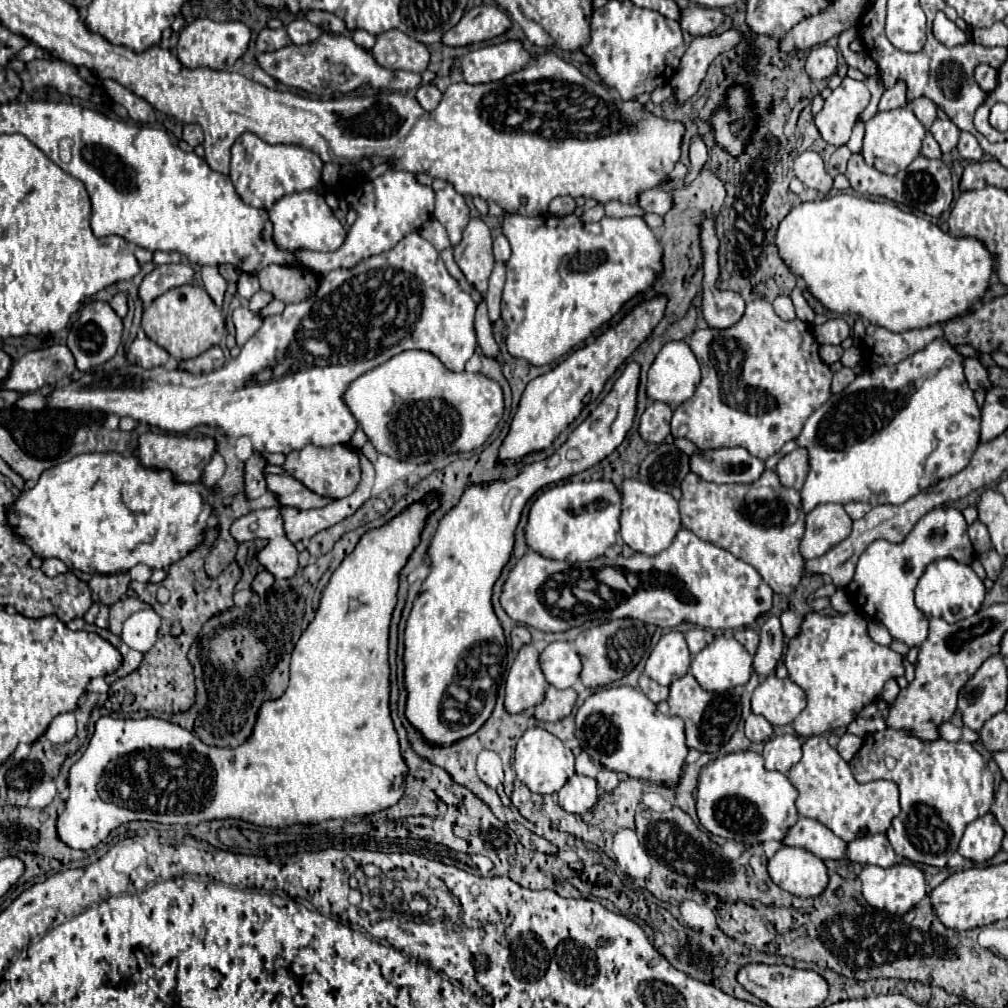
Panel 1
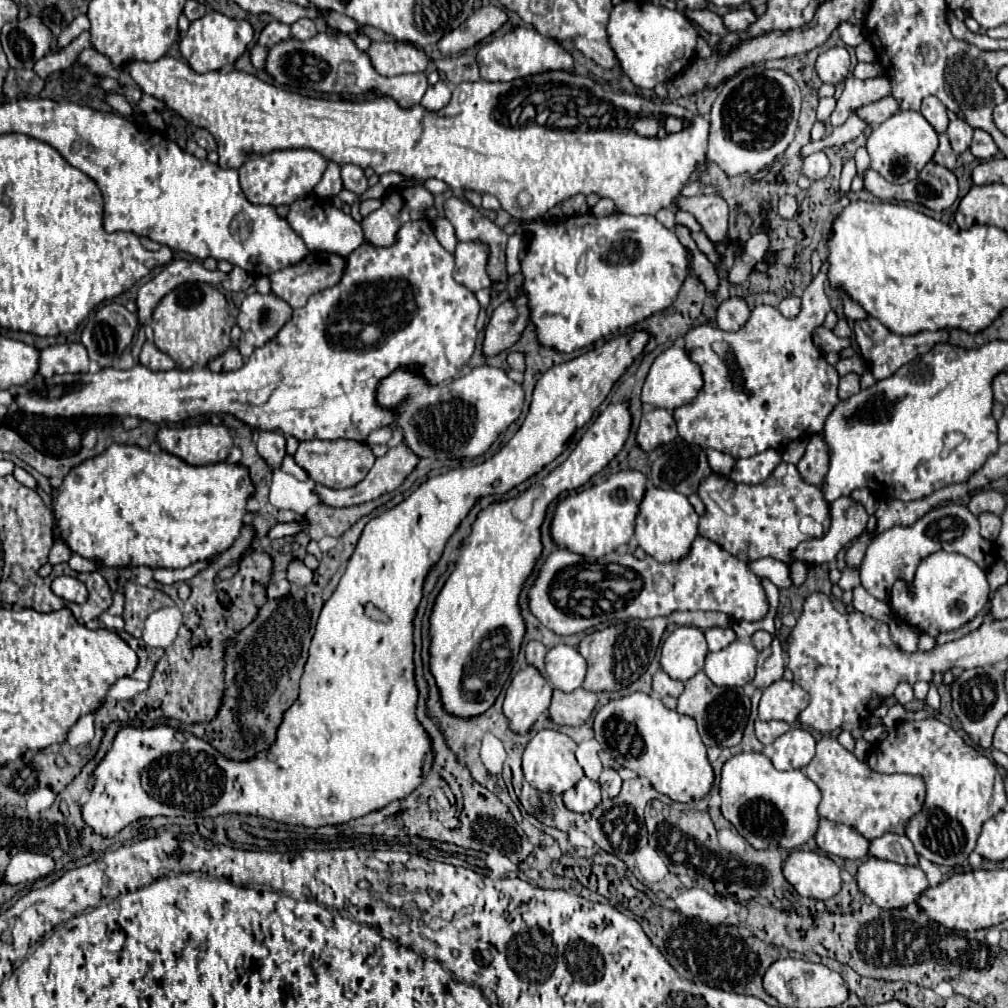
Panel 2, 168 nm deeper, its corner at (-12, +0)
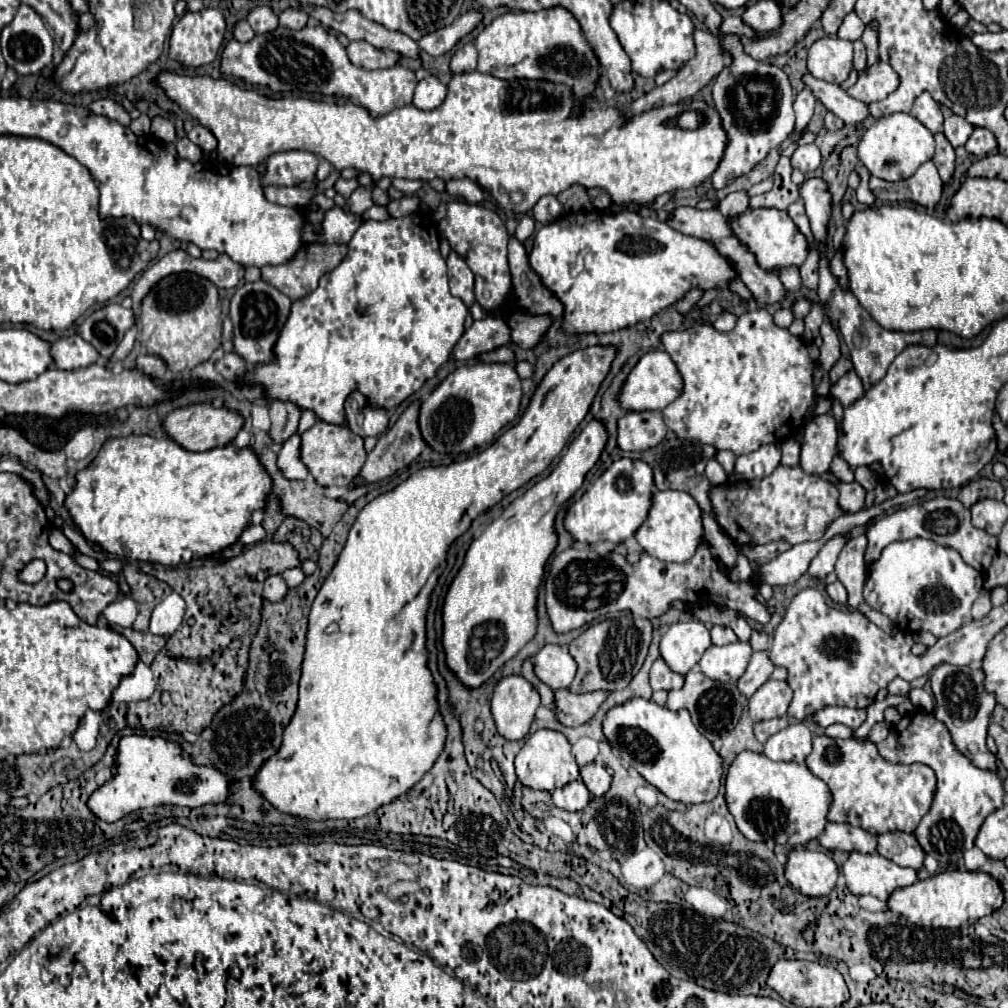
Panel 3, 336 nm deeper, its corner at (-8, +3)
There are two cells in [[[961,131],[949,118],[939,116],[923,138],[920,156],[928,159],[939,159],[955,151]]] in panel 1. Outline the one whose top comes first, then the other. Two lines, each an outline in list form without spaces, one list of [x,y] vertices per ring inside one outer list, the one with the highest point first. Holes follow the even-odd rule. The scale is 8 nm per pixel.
[[[945,116],[935,118],[935,122],[931,124],[927,132],[931,133],[935,141],[939,143],[943,156],[947,156],[949,151],[952,151],[952,153],[955,151],[961,134],[957,125],[953,124],[951,120]]]
[[[926,132],[926,136],[923,138],[920,156],[928,157],[928,159],[939,159],[944,157],[939,143],[935,141],[931,133]]]

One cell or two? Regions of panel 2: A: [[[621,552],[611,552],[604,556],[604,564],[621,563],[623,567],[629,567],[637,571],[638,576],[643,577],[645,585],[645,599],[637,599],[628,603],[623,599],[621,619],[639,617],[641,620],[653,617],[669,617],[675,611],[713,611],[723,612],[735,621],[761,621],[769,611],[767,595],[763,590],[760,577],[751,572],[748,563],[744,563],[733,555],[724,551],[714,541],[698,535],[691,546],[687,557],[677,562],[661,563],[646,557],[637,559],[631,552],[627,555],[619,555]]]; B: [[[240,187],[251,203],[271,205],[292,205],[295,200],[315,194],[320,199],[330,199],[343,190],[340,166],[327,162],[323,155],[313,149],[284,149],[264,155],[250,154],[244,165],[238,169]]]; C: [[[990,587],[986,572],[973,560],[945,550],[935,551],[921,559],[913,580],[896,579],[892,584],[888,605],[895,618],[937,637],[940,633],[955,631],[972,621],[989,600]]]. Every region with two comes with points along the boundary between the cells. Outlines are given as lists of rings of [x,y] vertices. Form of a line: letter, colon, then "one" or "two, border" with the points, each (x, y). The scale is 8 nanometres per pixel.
A: one
B: two, border (328, 162), (320, 179), (312, 188), (312, 193)
C: one

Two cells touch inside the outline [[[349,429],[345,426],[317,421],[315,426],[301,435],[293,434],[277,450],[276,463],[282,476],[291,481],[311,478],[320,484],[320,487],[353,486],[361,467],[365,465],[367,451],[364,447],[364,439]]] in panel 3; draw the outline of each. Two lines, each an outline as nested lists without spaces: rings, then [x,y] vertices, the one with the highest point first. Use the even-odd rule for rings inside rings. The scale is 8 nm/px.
[[[317,421],[315,426],[300,435],[301,461],[309,469],[311,480],[320,484],[320,487],[353,486],[361,467],[365,465],[367,451],[364,447],[364,439],[349,429],[345,426]]]
[[[296,433],[277,450],[276,463],[282,476],[287,480],[303,481],[310,478],[309,469],[301,461],[300,443],[300,434]]]

